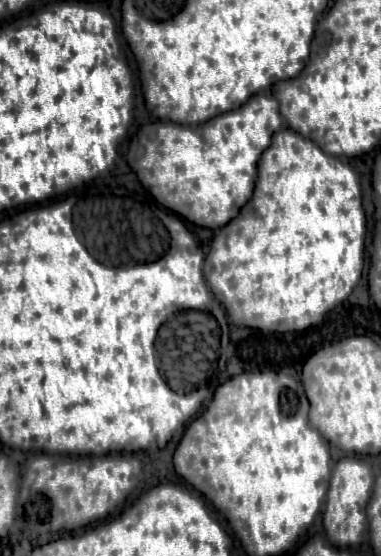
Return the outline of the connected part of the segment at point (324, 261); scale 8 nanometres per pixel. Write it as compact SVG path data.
M279 129L277 133L273 133L271 145L261 153L261 159L257 163L257 179L255 179L253 197L239 211L239 215L235 219L231 219L227 225L223 225L213 235L211 245L209 245L209 253L205 257L203 273L205 273L205 279L207 279L209 287L211 287L213 297L225 307L229 319L235 325L261 329L265 333L269 333L269 331L277 331L277 333L303 331L303 329L307 329L311 325L321 323L323 317L335 305L339 305L343 299L347 299L349 293L355 289L355 285L361 279L361 271L363 271L363 241L365 241L365 213L363 213L363 205L361 205L361 187L359 187L357 173L351 169L349 163L341 161L335 155L329 155L329 153L321 151L311 139L301 137L293 129Z

